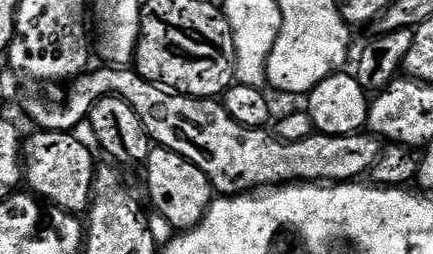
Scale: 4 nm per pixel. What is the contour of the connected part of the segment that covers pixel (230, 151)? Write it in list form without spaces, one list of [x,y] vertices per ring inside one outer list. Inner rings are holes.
[[[98,66],[99,69],[90,69],[83,75],[78,75],[72,80],[69,91],[69,103],[44,103],[41,99],[33,99],[26,105],[25,111],[37,122],[36,126],[43,131],[67,131],[76,132],[80,123],[84,124],[89,118],[91,109],[104,95],[118,95],[127,105],[139,113],[139,121],[147,129],[150,140],[156,146],[166,147],[199,165],[203,173],[213,183],[214,192],[218,196],[244,195],[251,191],[288,185],[295,183],[315,183],[318,185],[348,183],[360,180],[368,176],[373,170],[375,161],[381,156],[382,140],[372,133],[358,133],[355,135],[322,135],[314,133],[303,141],[288,143],[278,139],[272,130],[260,127],[248,127],[237,123],[229,112],[228,106],[217,99],[193,99],[190,95],[178,95],[166,88],[156,87],[151,81],[147,81],[136,70],[126,69],[124,66]]]

